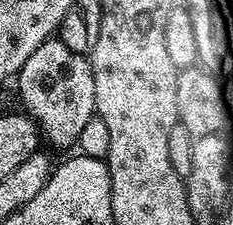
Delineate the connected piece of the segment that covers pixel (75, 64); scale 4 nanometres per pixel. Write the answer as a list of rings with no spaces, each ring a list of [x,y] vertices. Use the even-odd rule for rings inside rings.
[[[52,39],[41,43],[41,47],[25,59],[25,67],[17,74],[18,81],[22,112],[35,122],[40,138],[55,149],[74,150],[85,123],[95,116],[90,60],[82,53],[69,51],[63,41]]]

